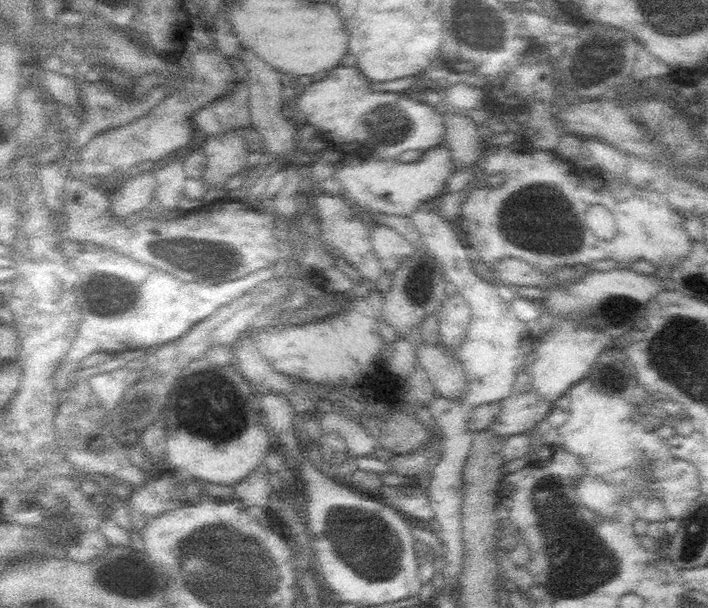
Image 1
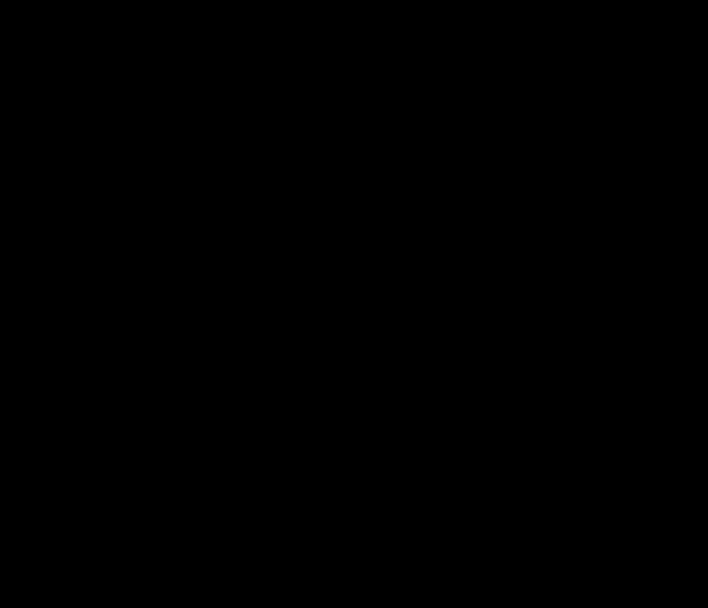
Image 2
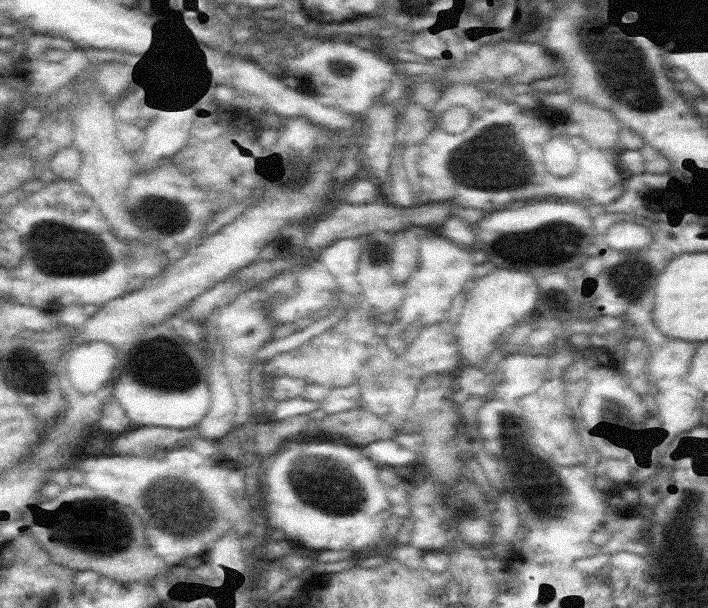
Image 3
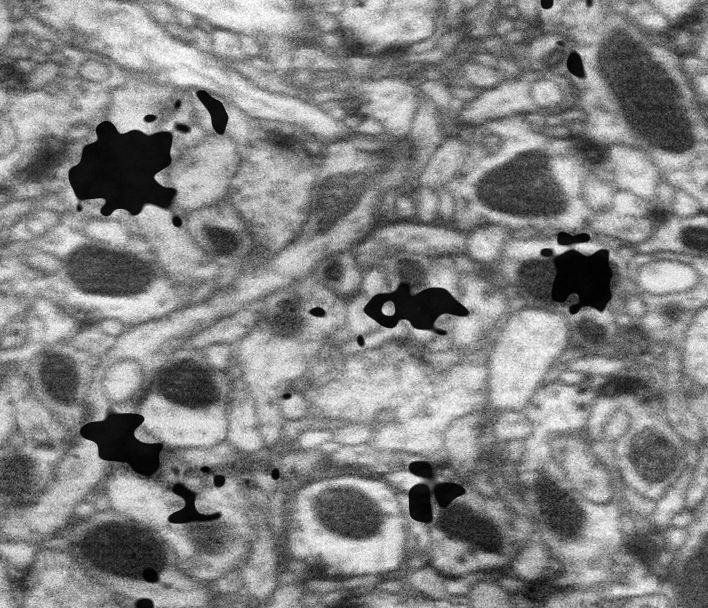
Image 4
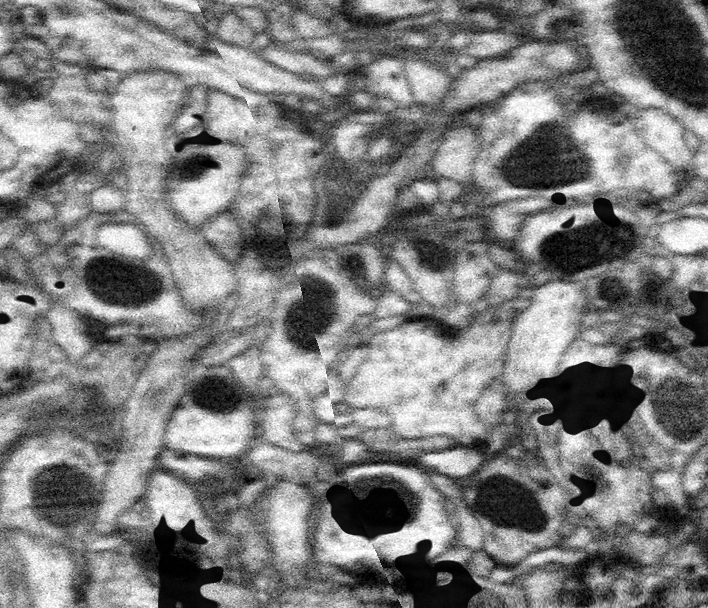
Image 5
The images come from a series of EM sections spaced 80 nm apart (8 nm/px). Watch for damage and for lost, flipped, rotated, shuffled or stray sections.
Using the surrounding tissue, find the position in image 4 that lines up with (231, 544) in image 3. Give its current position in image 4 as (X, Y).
(263, 570)

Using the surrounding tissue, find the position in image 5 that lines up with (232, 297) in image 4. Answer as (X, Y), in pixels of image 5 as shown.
(253, 302)

